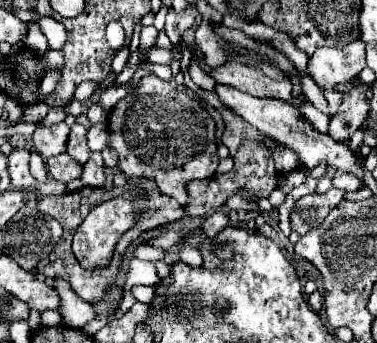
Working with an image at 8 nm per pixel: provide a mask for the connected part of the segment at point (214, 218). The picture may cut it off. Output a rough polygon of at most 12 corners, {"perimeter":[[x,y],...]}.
{"perimeter":[[222,212],[210,214],[202,222],[202,232],[214,238],[230,224]]}

